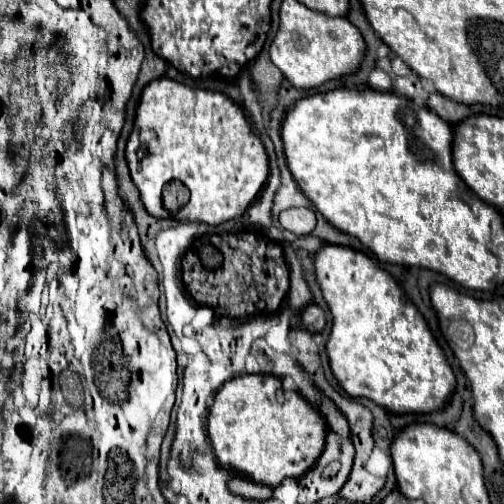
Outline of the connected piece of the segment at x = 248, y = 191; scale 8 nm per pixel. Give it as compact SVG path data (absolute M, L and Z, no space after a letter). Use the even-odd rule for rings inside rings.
M166 77L150 81L142 91L136 123L126 147L126 159L148 213L152 213L154 217L168 217L168 211L164 211L162 207L162 189L168 181L178 179L188 187L190 198L176 213L176 219L188 219L208 225L218 225L236 215L244 215L248 205L264 187L270 173L266 149L260 137L254 133L250 121L246 121L246 115L238 103L234 103L222 91L194 89Z

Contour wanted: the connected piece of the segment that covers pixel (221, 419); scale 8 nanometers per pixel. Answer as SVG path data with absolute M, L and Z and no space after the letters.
M238 375L226 381L210 407L208 435L218 461L254 481L276 487L286 477L304 475L320 457L326 419L298 391L286 391L274 375Z

